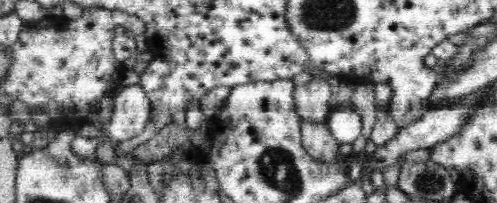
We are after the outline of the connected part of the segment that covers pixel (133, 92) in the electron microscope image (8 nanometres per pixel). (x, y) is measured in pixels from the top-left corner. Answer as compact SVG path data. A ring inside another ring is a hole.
M142 84L123 86L113 100L110 121L102 128L109 139L120 143L140 134L153 115Z

